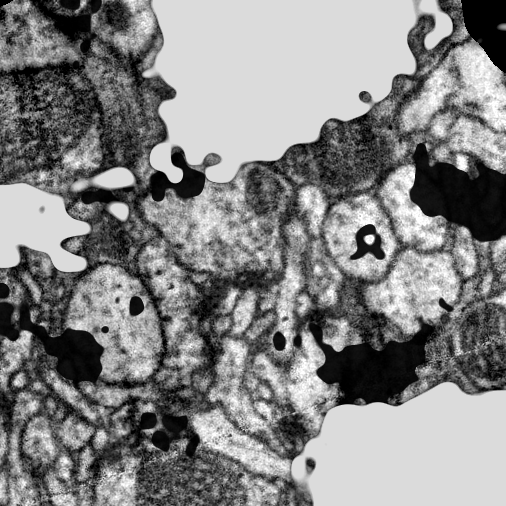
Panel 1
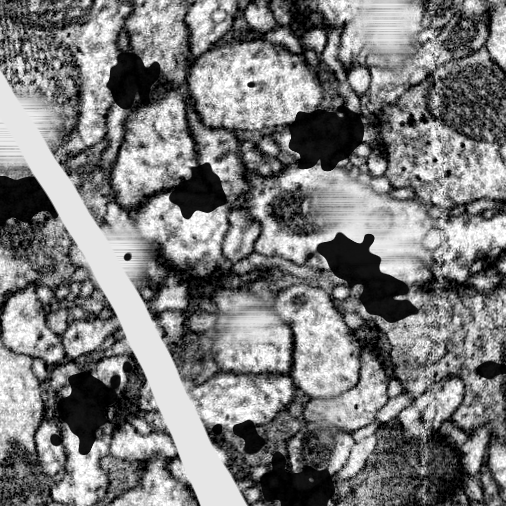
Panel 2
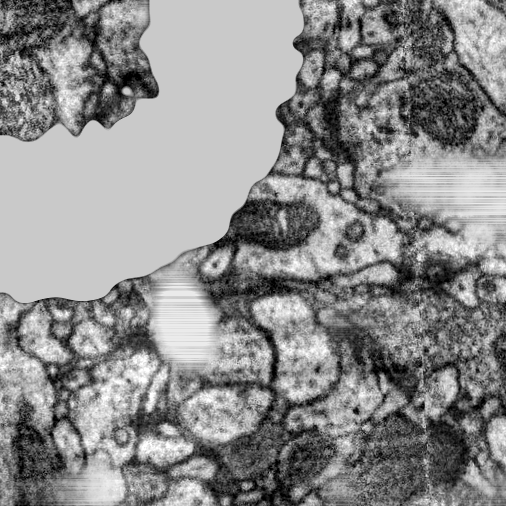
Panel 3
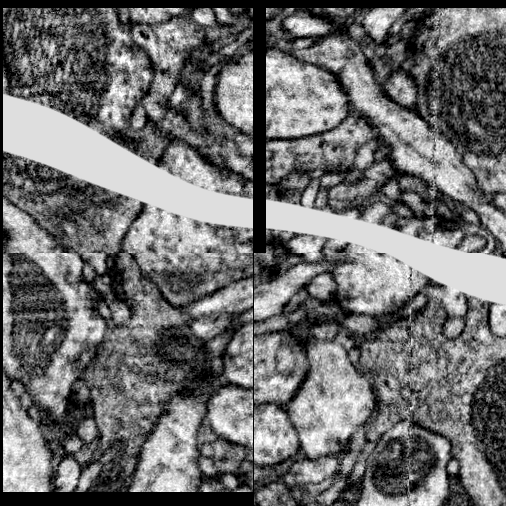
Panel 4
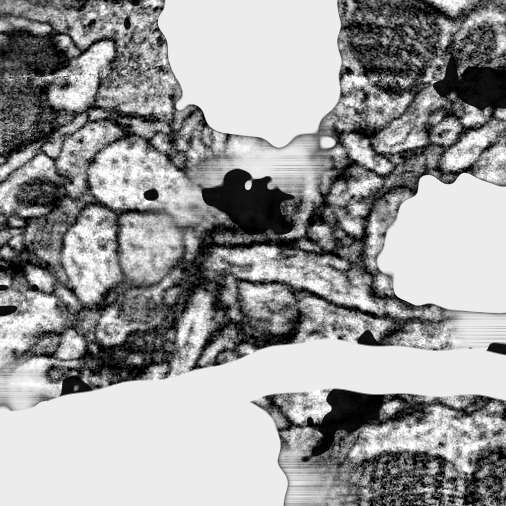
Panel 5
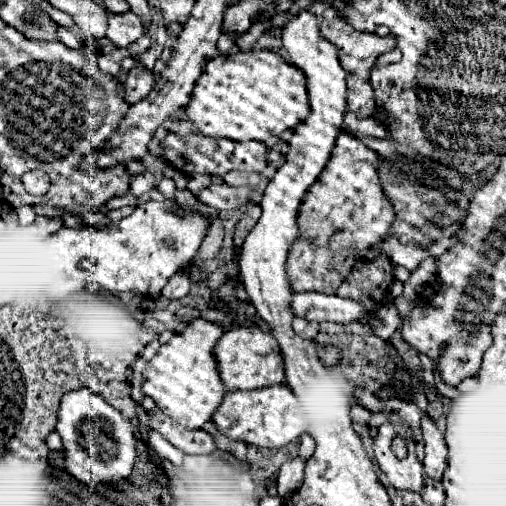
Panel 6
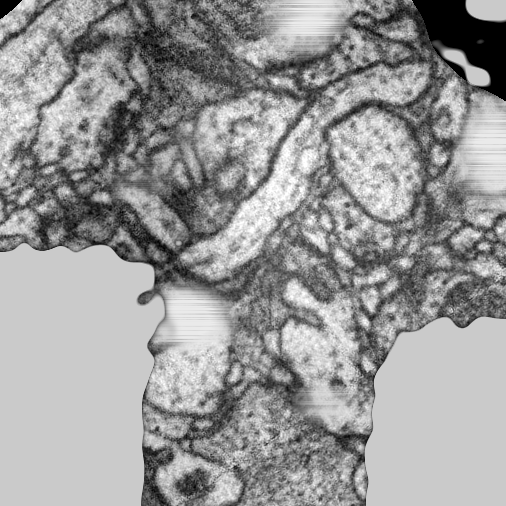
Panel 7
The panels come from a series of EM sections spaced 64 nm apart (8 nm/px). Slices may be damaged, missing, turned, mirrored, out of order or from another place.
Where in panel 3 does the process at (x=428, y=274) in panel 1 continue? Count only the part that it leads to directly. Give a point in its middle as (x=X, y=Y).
(x=305, y=367)

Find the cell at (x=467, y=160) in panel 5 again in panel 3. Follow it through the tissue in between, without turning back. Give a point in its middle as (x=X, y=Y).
(x=308, y=71)

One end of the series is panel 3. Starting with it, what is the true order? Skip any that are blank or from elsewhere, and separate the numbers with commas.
3, 2, 5, 7, 6, 4, 1

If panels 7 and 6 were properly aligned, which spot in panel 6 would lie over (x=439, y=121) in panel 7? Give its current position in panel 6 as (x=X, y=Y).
(x=253, y=24)

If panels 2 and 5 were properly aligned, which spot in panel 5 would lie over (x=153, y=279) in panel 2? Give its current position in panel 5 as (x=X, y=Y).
(x=217, y=345)

